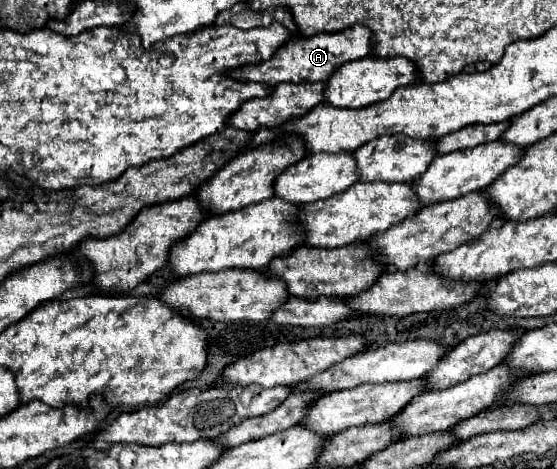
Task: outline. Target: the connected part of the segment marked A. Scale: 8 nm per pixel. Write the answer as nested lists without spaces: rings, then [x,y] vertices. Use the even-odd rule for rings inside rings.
[[[353,25],[339,33],[319,33],[315,37],[299,37],[277,49],[277,53],[259,65],[241,67],[231,71],[237,79],[255,81],[269,87],[279,83],[311,83],[311,81],[327,81],[343,63],[363,59],[371,55],[371,29],[365,25]]]

